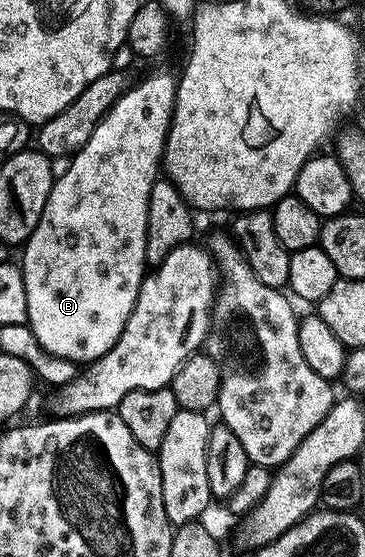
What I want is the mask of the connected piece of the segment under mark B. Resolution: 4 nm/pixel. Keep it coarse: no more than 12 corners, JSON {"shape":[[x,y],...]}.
{"shape":[[178,80],[125,87],[22,245],[28,328],[87,365],[146,275]]}

